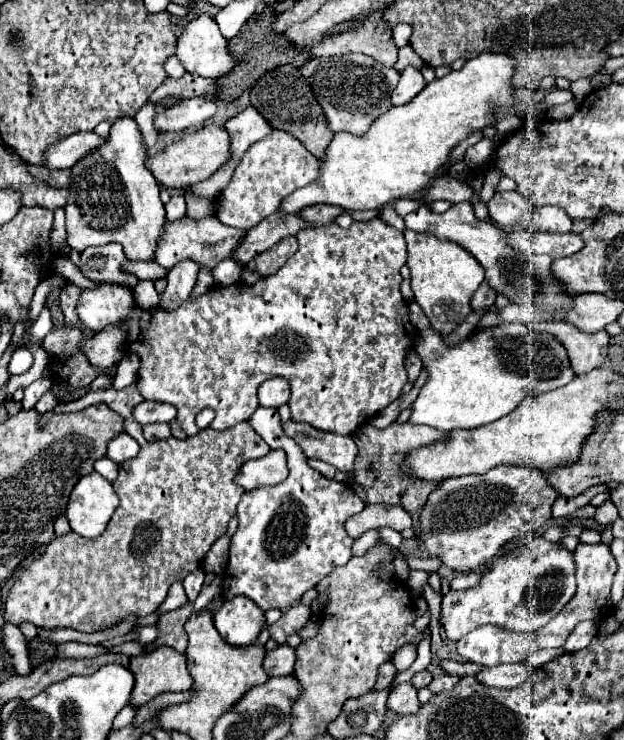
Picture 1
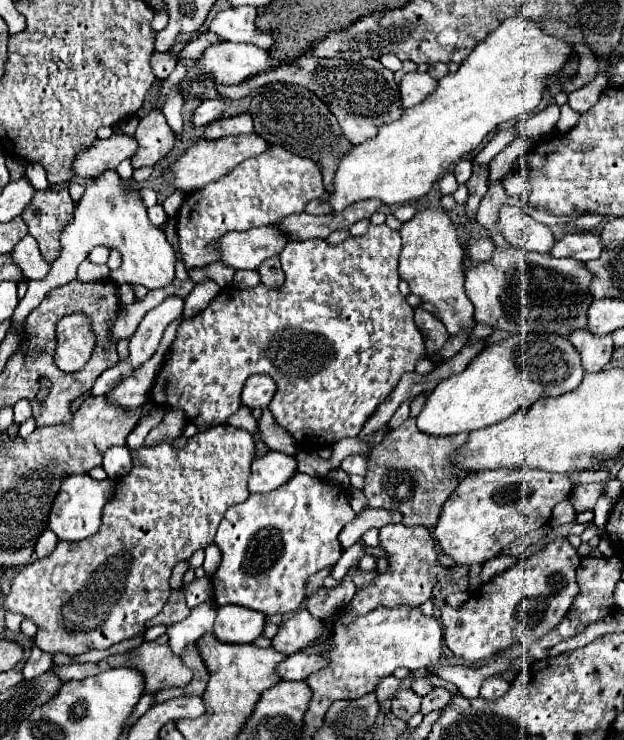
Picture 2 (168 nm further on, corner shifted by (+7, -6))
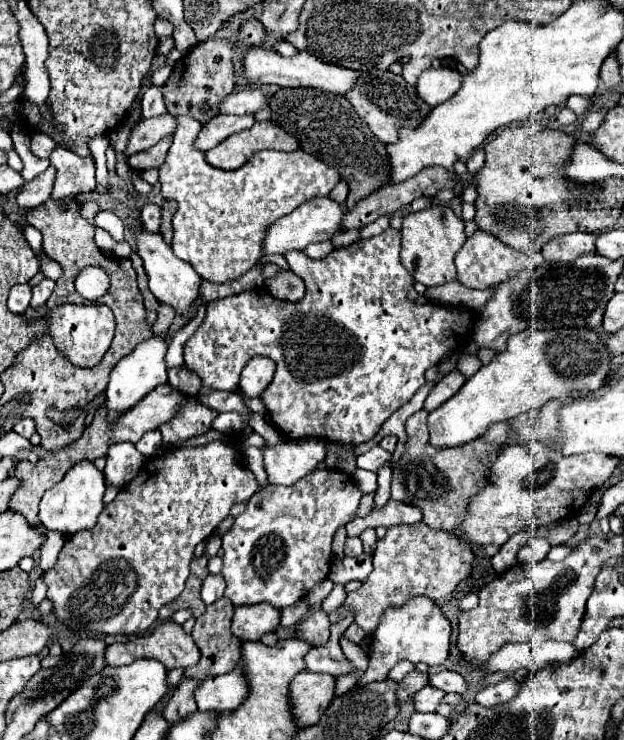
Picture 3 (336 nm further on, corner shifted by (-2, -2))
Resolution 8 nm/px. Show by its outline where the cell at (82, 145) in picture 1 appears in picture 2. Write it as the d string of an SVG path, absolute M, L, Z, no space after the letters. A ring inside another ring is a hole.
M112 135L110 139L96 141L92 149L84 149L74 161L74 171L78 177L98 177L104 171L116 169L120 161L132 157L138 149L138 143L130 135Z

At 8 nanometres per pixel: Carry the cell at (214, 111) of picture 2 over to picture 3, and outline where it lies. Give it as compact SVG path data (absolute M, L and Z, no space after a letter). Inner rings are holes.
M247 89L247 91L233 91L225 99L221 99L219 113L231 115L247 115L257 113L269 105L269 95L261 89Z

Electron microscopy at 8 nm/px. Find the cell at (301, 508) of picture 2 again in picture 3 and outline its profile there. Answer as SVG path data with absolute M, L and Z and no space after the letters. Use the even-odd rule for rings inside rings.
M315 469L295 485L265 485L249 501L247 509L235 517L233 527L223 535L223 577L227 581L225 597L235 605L269 603L277 609L295 605L305 593L329 575L331 541L339 527L355 519L363 493L353 477L337 469Z

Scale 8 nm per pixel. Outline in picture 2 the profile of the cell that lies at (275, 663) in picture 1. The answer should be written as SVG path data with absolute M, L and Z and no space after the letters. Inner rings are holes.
M296 653L296 655L288 655L284 659L284 663L280 663L278 667L278 675L284 681L300 681L310 677L312 673L320 671L322 667L328 665L328 659L324 655L308 655L308 653Z

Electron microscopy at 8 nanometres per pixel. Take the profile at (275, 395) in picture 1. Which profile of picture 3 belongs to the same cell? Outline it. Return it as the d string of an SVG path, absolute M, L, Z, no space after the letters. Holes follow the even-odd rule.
M253 357L241 373L241 391L247 397L261 397L261 393L271 385L275 375L275 363L267 357Z

